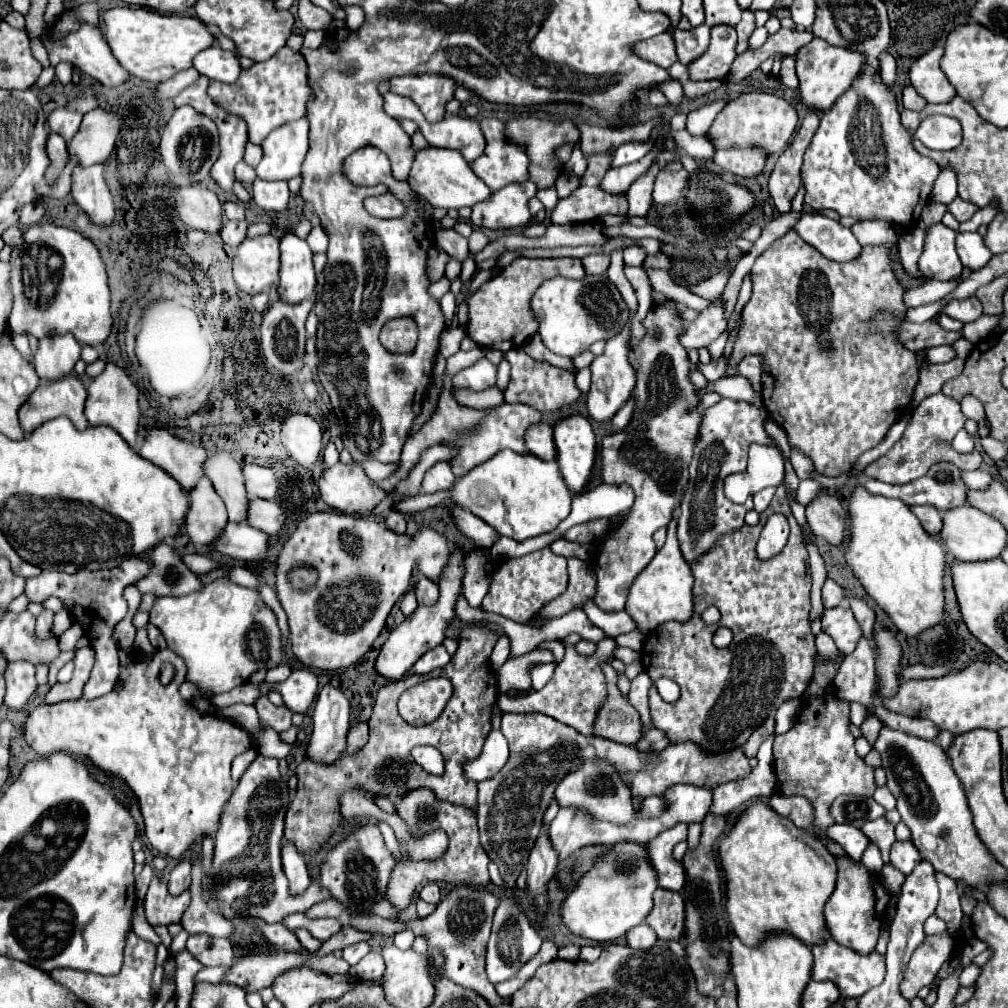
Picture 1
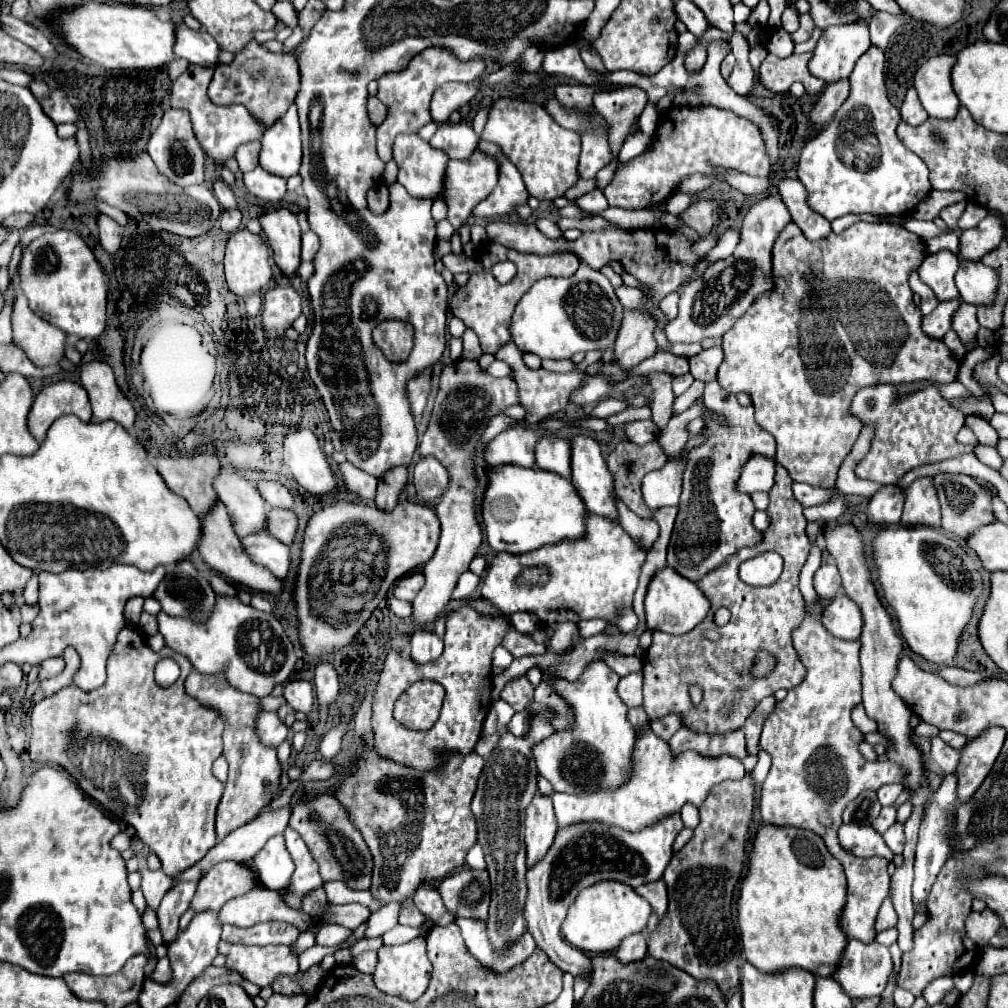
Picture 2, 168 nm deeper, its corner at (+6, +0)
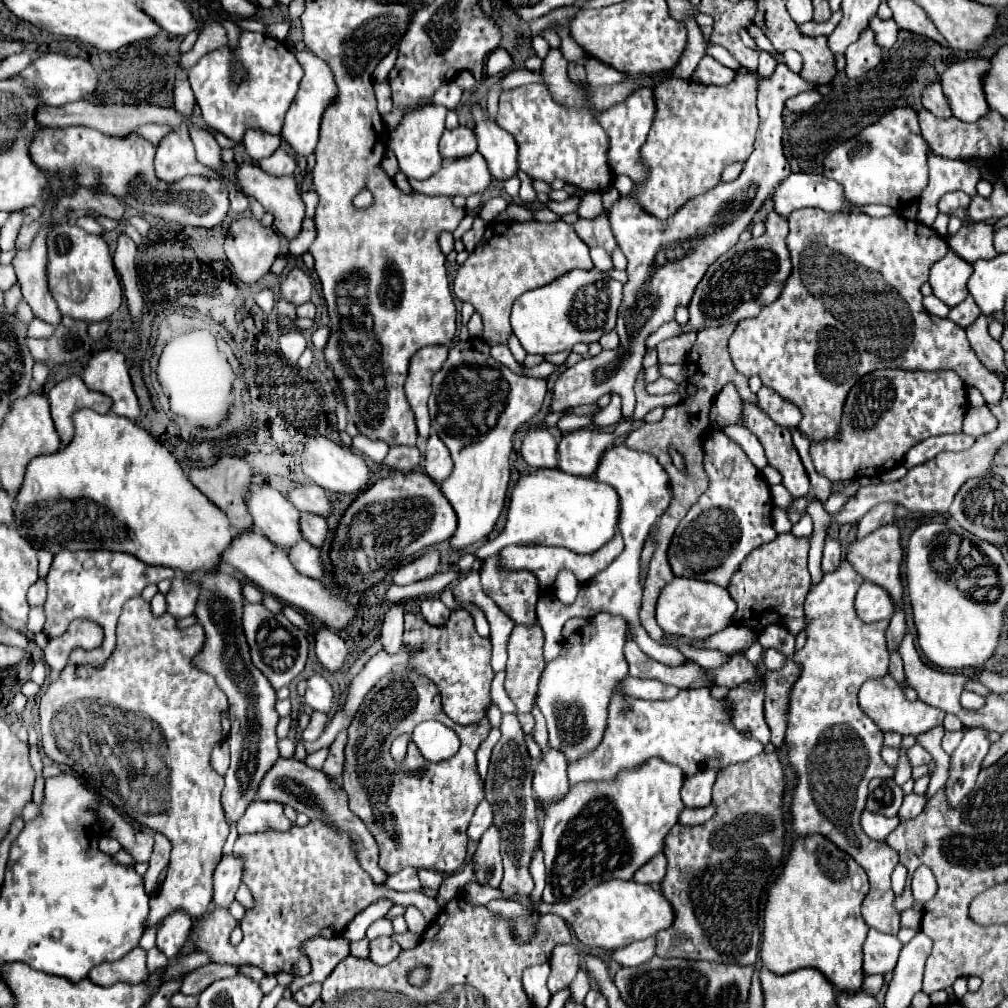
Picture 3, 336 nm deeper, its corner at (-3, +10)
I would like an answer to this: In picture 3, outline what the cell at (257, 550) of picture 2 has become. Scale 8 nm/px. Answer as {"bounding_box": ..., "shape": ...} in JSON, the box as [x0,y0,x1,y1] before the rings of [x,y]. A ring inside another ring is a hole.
{"bounding_box":[289,540,325,580],"shape":[[[301,540],[297,546],[289,550],[291,564],[305,576],[321,580],[325,576],[323,560],[321,560],[321,548],[311,546],[307,540]]]}

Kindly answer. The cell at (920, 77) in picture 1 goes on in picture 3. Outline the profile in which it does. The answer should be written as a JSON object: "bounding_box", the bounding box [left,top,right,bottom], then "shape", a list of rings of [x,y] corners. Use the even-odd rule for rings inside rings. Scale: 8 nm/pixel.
{"bounding_box":[943,58,989,122],"shape":[[[973,58],[965,62],[955,62],[943,74],[943,90],[951,102],[951,110],[959,120],[973,122],[989,112],[983,78],[989,72],[989,62],[983,58]]]}

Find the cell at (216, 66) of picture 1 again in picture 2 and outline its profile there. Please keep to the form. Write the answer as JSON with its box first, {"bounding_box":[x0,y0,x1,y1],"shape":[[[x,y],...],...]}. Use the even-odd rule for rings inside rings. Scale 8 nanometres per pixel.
{"bounding_box":[176,24,220,66],"shape":[[[186,24],[176,26],[176,58],[184,58],[190,64],[200,66],[218,66],[218,54],[220,48],[214,42],[214,38],[200,30],[190,30]]]}

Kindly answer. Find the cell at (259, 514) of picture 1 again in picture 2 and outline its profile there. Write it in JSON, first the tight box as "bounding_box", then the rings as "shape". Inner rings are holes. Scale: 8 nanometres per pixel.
{"bounding_box":[268,508,296,544],"shape":[[[272,508],[268,512],[268,532],[278,538],[284,544],[292,544],[294,542],[294,534],[296,534],[296,514],[292,510],[280,510],[280,508]]]}

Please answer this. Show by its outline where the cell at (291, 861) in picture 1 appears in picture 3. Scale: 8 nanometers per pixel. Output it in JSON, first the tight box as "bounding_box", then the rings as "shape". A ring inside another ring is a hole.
{"bounding_box":[237,800,291,834],"shape":[[[253,800],[245,814],[237,820],[237,832],[243,834],[255,834],[263,830],[287,830],[291,828],[291,822],[283,814],[283,804],[279,802],[263,802]]]}

